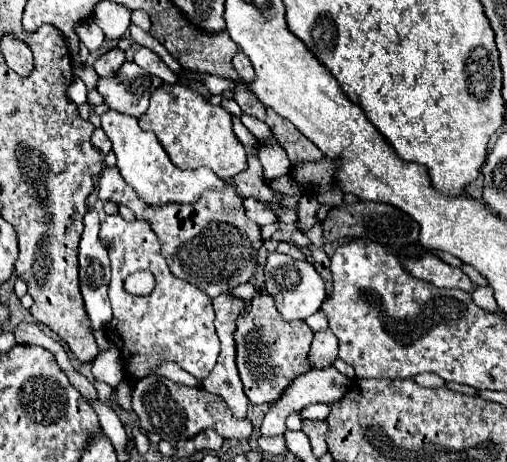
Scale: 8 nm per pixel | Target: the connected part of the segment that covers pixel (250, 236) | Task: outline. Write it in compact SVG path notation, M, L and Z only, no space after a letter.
M105 167L99 179L101 201L113 201L117 205L129 207L137 219L145 219L151 223L153 233L161 243L161 255L165 257L171 273L187 283L197 285L207 297L217 297L221 293L229 293L231 287L247 283L255 275L257 255L263 247L259 225L247 219L243 211L243 197L237 195L233 185L227 185L223 191L207 189L197 205L145 205L133 193L133 187L127 185L117 167Z

